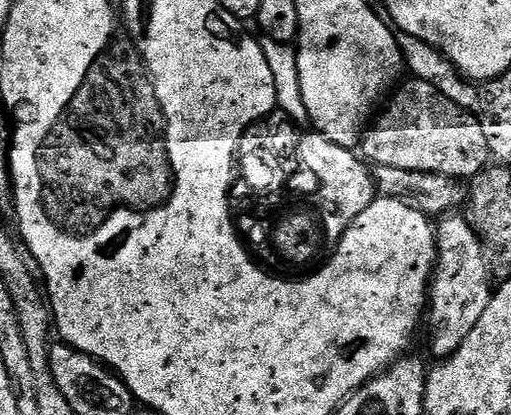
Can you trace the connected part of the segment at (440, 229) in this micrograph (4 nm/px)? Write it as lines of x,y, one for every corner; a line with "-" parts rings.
452,213
440,218
435,232
437,262
429,284
429,314
425,327
431,330
431,351
439,361
450,359
457,349
461,349
461,341
473,333
493,294
491,264
487,261
483,242
470,222
461,216

